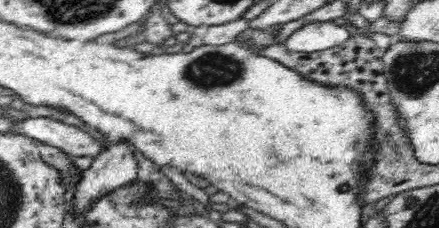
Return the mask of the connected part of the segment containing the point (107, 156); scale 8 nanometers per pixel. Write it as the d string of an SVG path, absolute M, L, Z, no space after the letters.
M117 138L109 144L103 144L76 191L70 193L70 196L74 196L74 201L69 200L71 210L82 212L91 199L135 180L142 171L135 149L127 138Z

